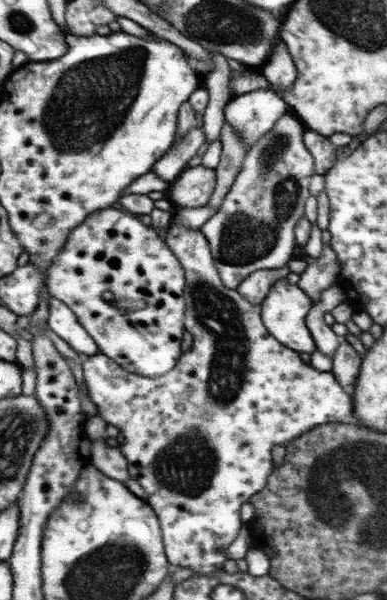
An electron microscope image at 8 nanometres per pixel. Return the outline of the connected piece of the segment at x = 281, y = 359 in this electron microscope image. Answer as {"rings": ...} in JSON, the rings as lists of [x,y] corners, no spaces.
{"rings":[[[171,223],[167,228],[168,246],[175,257],[181,261],[183,269],[185,269],[185,279],[189,283],[185,283],[185,321],[188,330],[193,336],[193,344],[191,349],[181,353],[180,360],[177,361],[176,367],[171,372],[165,373],[164,376],[142,377],[137,373],[129,373],[124,366],[113,361],[112,358],[105,354],[97,354],[83,359],[82,368],[86,381],[86,387],[90,399],[95,403],[99,416],[101,416],[108,424],[117,427],[123,433],[124,444],[119,449],[128,462],[128,471],[130,477],[139,483],[140,487],[147,493],[148,504],[152,506],[153,511],[159,517],[161,523],[161,531],[163,531],[163,543],[167,546],[168,562],[173,563],[176,568],[188,567],[194,573],[209,576],[213,572],[221,571],[227,557],[227,547],[233,543],[233,539],[239,535],[241,529],[241,519],[239,519],[239,507],[249,501],[249,497],[253,497],[261,492],[268,483],[274,469],[273,447],[281,445],[287,447],[297,437],[303,436],[317,425],[323,425],[331,422],[343,422],[352,420],[353,405],[352,394],[349,394],[340,384],[336,375],[332,372],[320,372],[307,362],[303,362],[299,357],[297,350],[289,349],[282,342],[277,341],[265,327],[263,314],[261,313],[261,305],[251,304],[237,290],[229,289],[220,277],[219,269],[212,257],[211,245],[205,233],[201,229],[185,229],[185,225]]]}

